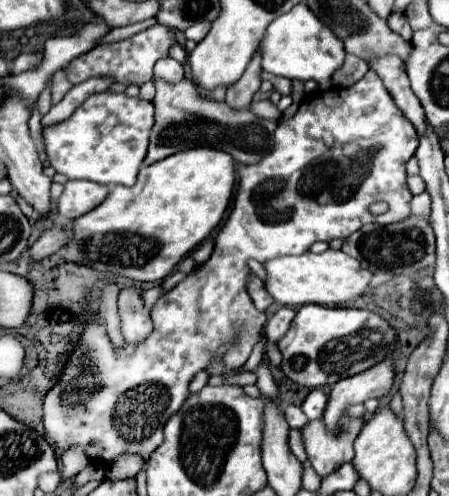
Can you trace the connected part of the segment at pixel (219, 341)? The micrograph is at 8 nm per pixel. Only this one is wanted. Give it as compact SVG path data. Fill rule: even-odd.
M368 71L352 87L334 87L318 93L320 95L304 99L288 121L278 123L274 133L276 147L272 153L254 165L238 165L238 191L234 207L216 235L212 257L158 299L152 307L152 335L142 343L116 349L106 335L104 323L92 321L86 327L80 343L74 347L72 357L66 363L66 369L62 371L60 381L44 399L44 427L48 443L58 449L82 445L86 447L90 459L102 463L112 463L114 457L122 453L140 453L148 459L148 455L164 441L162 429L166 419L174 415L190 395L190 379L212 361L214 347L232 347L226 351L224 363L236 371L248 361L254 345L262 339L266 315L254 307L246 291L246 279L252 273L246 263L250 257L266 263L268 259L282 255L302 255L316 241L332 241L336 237L346 239L362 225L376 223L376 215L368 211L374 201L386 201L390 207L396 207L396 221L410 215L412 193L406 185L406 161L416 153L418 135L414 125L392 101L390 93L382 85L382 79L374 71ZM90 439L96 443L90 445Z

